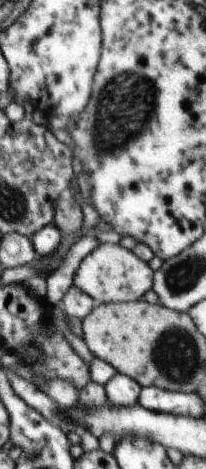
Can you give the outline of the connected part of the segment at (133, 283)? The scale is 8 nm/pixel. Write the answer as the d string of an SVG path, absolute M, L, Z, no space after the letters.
M100 244L80 263L73 281L74 287L87 293L100 304L140 300L154 285L154 271L144 259L121 244Z

